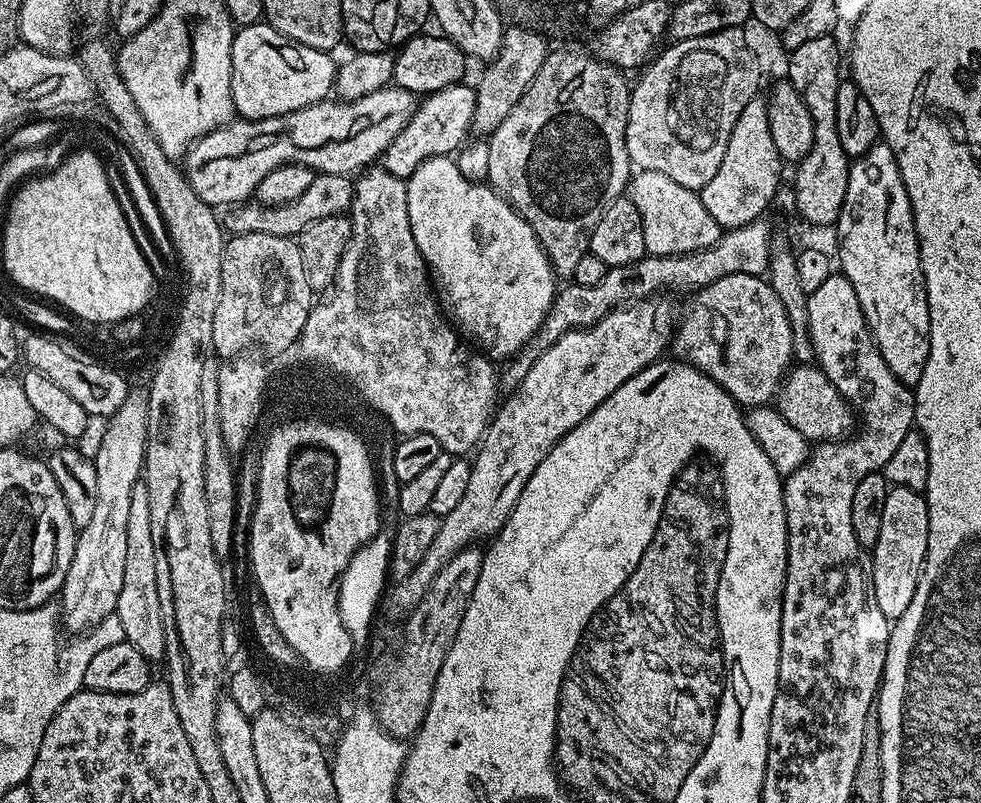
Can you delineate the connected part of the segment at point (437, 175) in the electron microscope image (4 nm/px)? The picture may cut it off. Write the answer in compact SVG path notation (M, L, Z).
M451 155L423 160L407 177L406 183L410 230L445 317L461 337L469 336L474 343L481 344L476 346L489 348L484 350L493 357L514 355L531 338L532 332L537 333L543 327L544 319L552 309L548 296L556 299L558 295L558 278L534 230L495 188L462 178Z

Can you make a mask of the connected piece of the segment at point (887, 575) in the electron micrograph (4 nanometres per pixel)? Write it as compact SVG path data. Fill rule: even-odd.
M889 487L886 500L882 502L882 528L878 530L878 542L870 548L870 596L878 602L878 610L882 610L889 622L895 622L899 616L906 614L906 606L910 606L910 598L914 598L924 565L929 530L927 499L909 488Z

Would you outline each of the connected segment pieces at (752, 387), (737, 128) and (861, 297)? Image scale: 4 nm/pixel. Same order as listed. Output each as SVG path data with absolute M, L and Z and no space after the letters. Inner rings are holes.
M734 273L700 289L689 300L692 301L680 316L680 325L674 328L674 348L676 344L679 355L719 384L737 405L745 409L767 405L793 363L790 320L772 285L759 276Z
M754 98L746 102L742 114L738 114L730 142L726 142L726 154L722 154L722 166L718 166L714 178L699 189L702 206L710 210L710 218L714 218L714 222L718 222L724 230L746 227L759 221L768 203L776 196L780 167L780 155L778 150L774 150L774 138L770 138L768 105L763 99Z
M878 142L866 154L855 157L848 166L848 181L844 187L844 205L834 225L840 239L839 271L854 286L862 314L872 332L872 341L882 354L886 366L903 384L914 386L922 378L926 358L930 354L930 310L920 261L920 247L914 226L914 214L898 162L890 146Z

